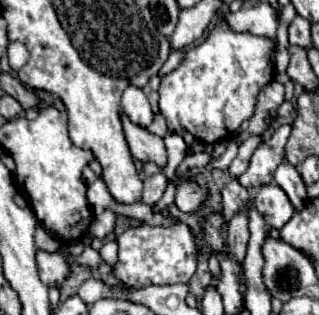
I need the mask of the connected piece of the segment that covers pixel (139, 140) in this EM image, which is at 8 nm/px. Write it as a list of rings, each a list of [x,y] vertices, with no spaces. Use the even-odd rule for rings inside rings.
[[[121,115],[123,119],[123,131],[131,149],[131,155],[135,159],[139,159],[141,163],[149,163],[153,161],[155,165],[159,165],[161,169],[167,165],[167,149],[163,145],[163,139],[149,133],[143,127],[133,127],[133,123],[129,123],[129,119],[125,119],[125,115]]]

